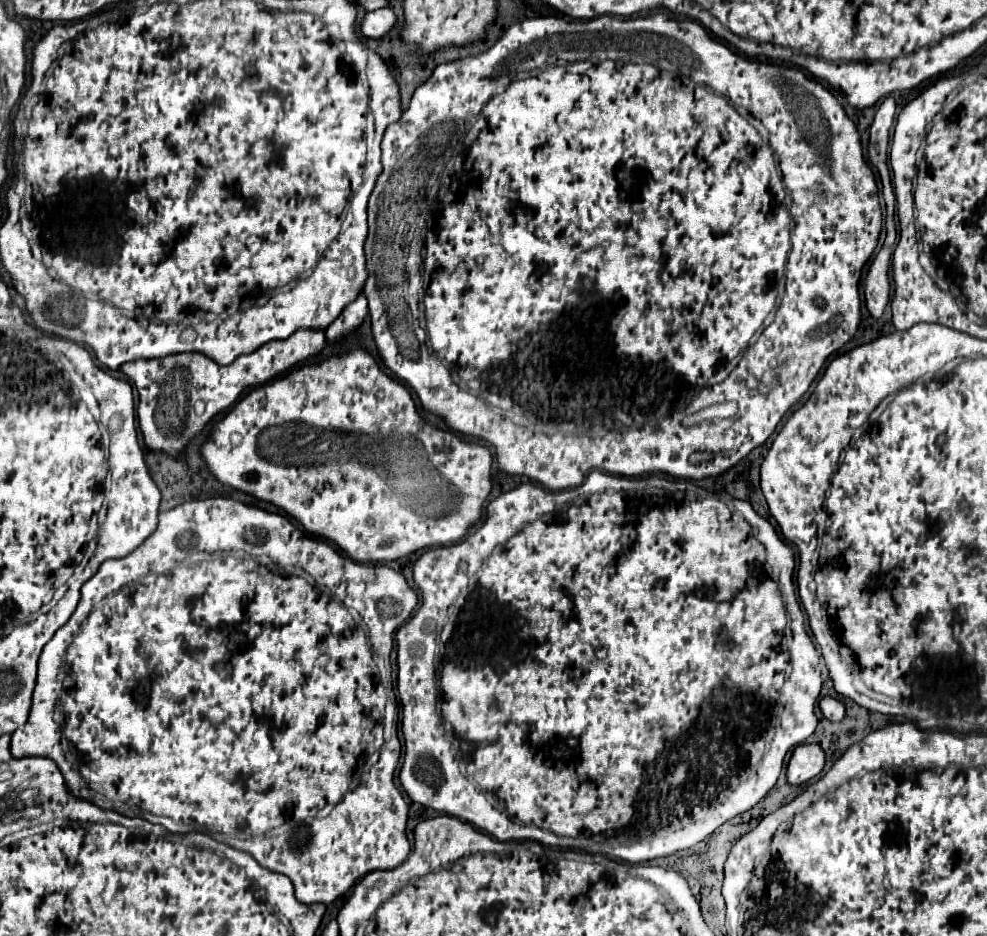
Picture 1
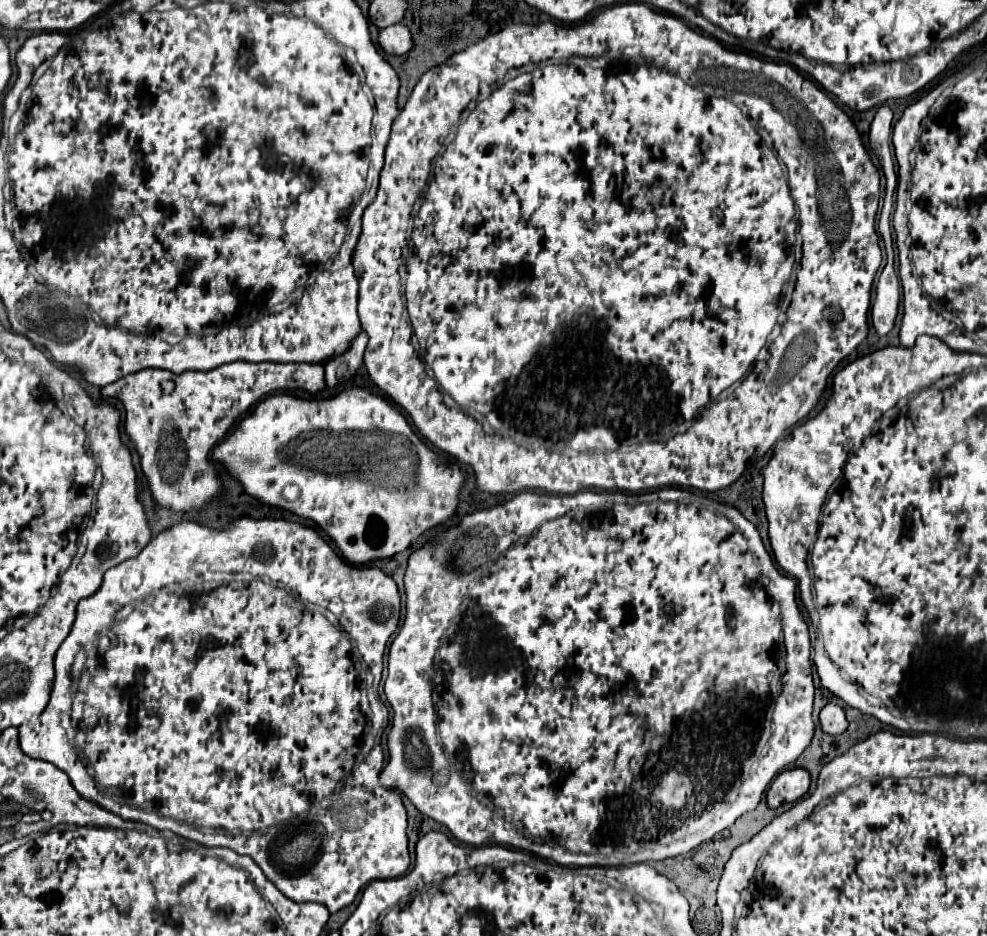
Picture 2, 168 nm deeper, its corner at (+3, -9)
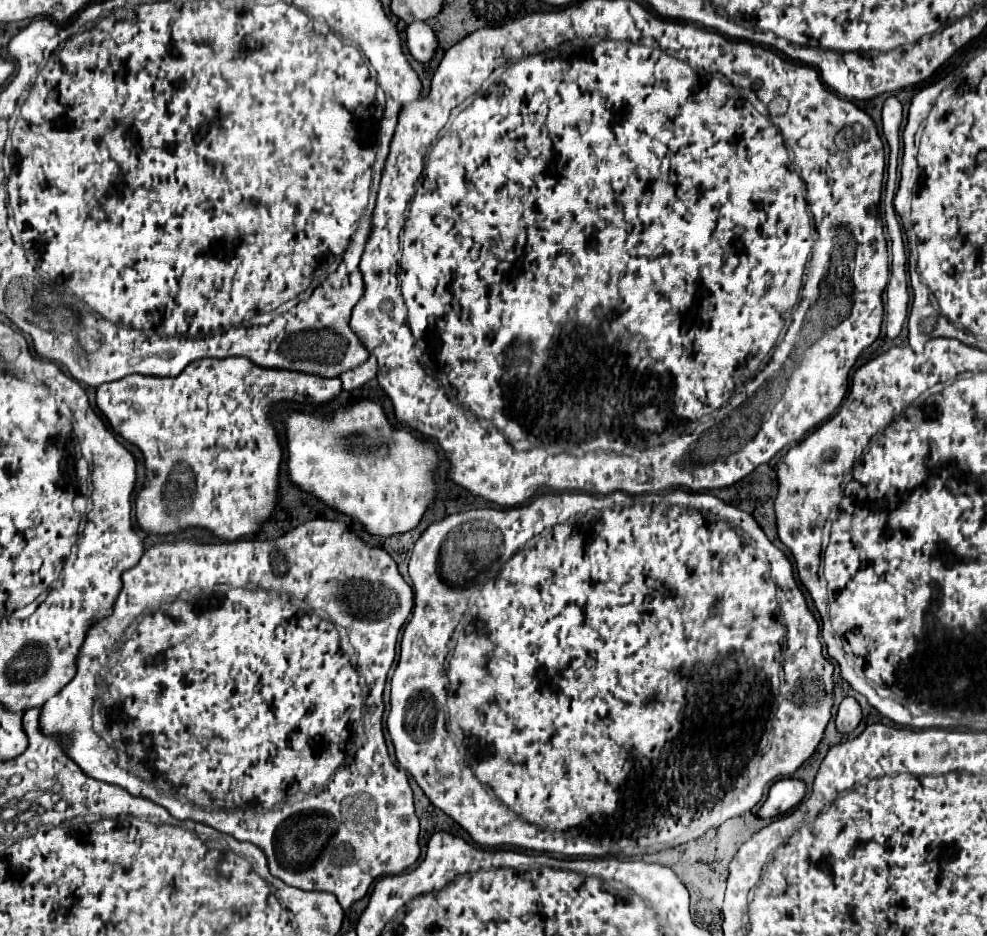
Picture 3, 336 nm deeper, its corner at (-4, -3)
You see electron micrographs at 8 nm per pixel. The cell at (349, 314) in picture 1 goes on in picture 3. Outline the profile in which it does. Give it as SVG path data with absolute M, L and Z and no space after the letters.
M370 356L362 366L344 372L344 374L340 376L340 380L342 380L344 390L346 390L346 392L352 392L352 390L362 388L362 386L364 386L366 382L370 382L374 376L376 376L376 358Z

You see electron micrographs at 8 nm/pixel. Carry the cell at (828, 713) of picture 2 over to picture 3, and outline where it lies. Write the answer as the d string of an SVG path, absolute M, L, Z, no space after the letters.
M844 698L840 708L838 708L838 714L836 714L836 728L838 732L842 734L850 734L862 720L862 710L860 710L860 704L854 700L854 698Z

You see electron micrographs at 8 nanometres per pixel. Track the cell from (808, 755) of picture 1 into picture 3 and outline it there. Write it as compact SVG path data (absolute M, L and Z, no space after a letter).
M782 778L772 784L770 794L768 794L766 802L760 806L760 810L756 812L756 816L758 818L776 818L780 814L786 814L796 804L800 804L804 794L806 794L806 786L802 780Z

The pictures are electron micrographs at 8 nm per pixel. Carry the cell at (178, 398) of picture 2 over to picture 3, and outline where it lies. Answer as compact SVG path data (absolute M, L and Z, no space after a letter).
M204 358L186 366L186 370L176 378L134 374L102 384L96 388L96 406L108 418L112 428L138 446L144 456L146 482L136 494L136 522L140 530L146 534L168 536L182 534L186 528L204 528L216 538L234 542L238 538L258 534L280 500L278 476L282 464L282 444L270 420L272 406L294 402L318 409L335 399L340 390L342 382L338 378L324 380L302 372L266 370L254 366L246 358Z

